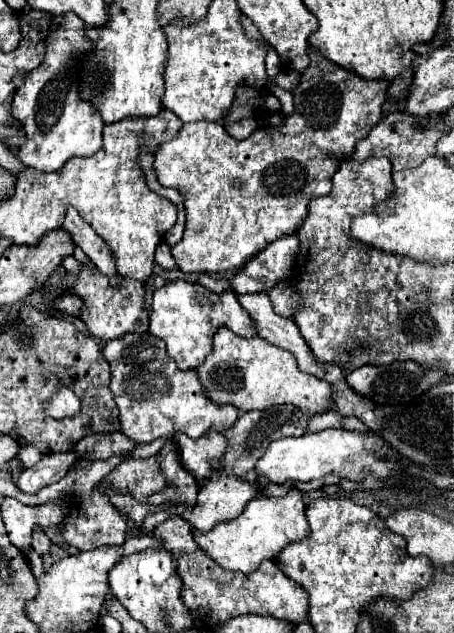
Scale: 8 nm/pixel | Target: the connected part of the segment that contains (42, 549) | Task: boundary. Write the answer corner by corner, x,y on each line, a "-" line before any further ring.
36,525
36,529
34,529
34,551
38,555
44,555
48,551
48,547
50,547
48,535
44,533
44,529
40,525

